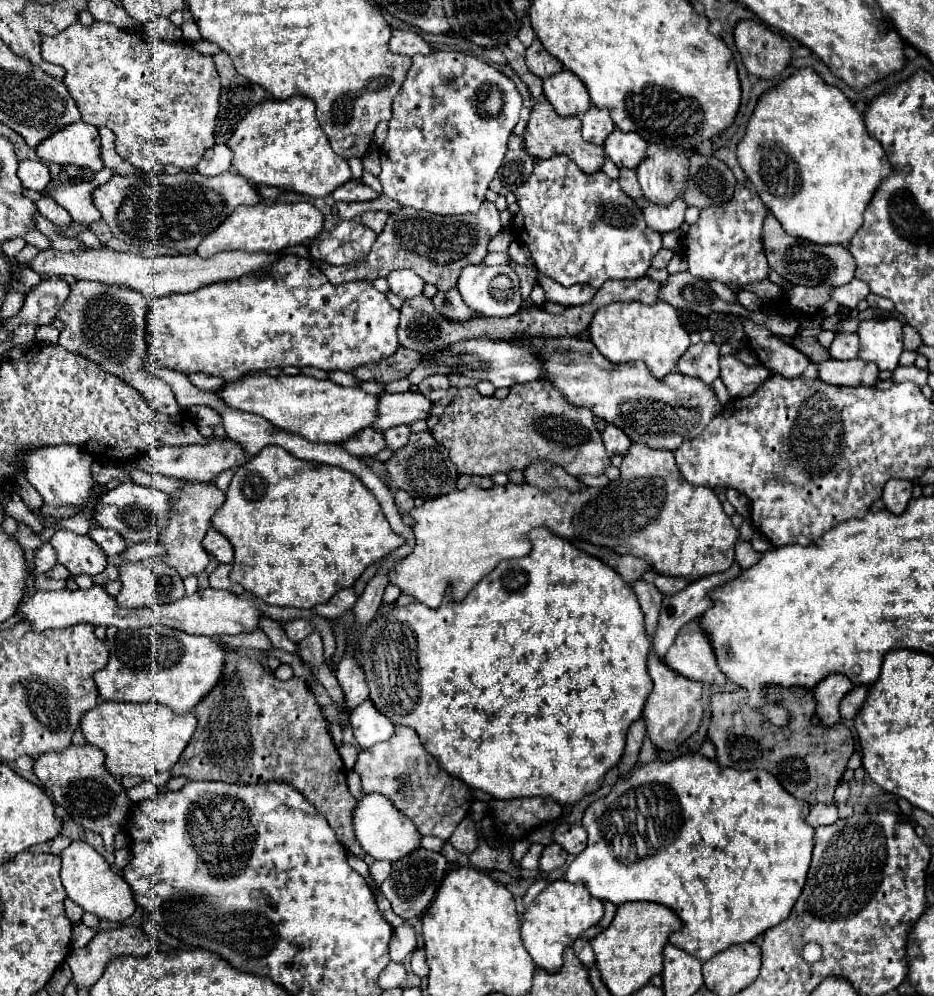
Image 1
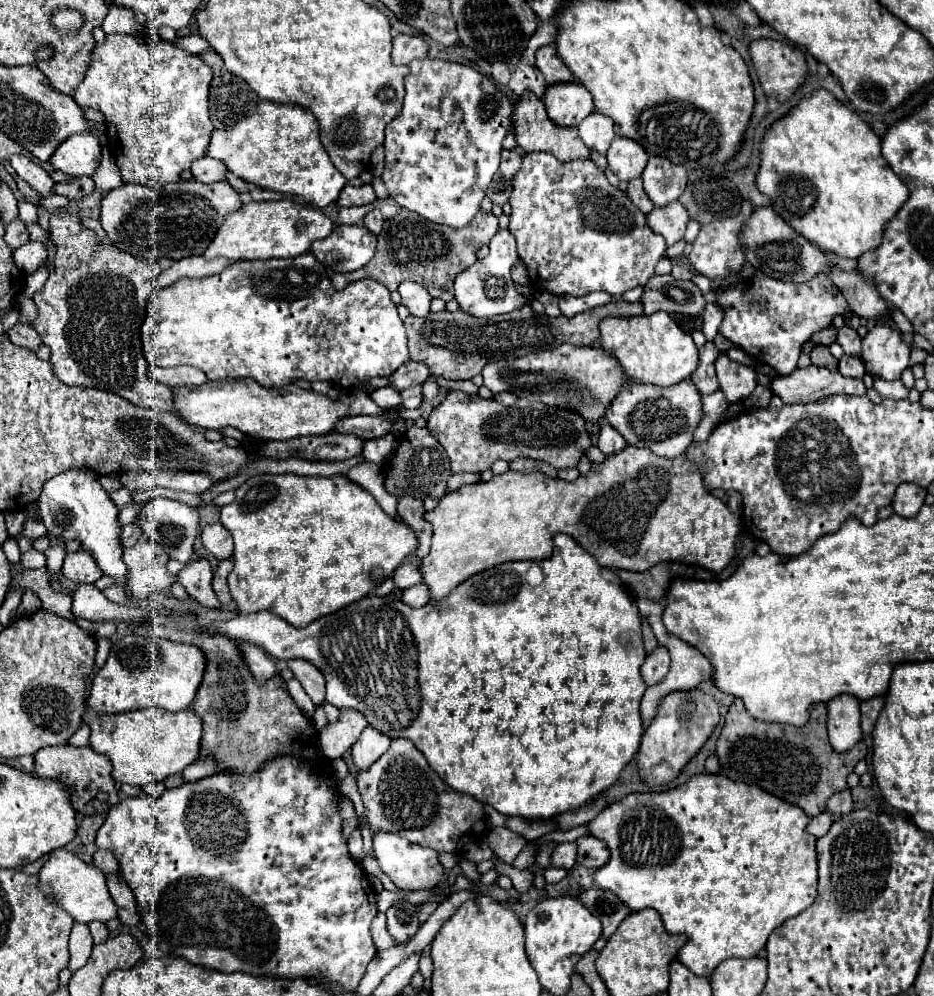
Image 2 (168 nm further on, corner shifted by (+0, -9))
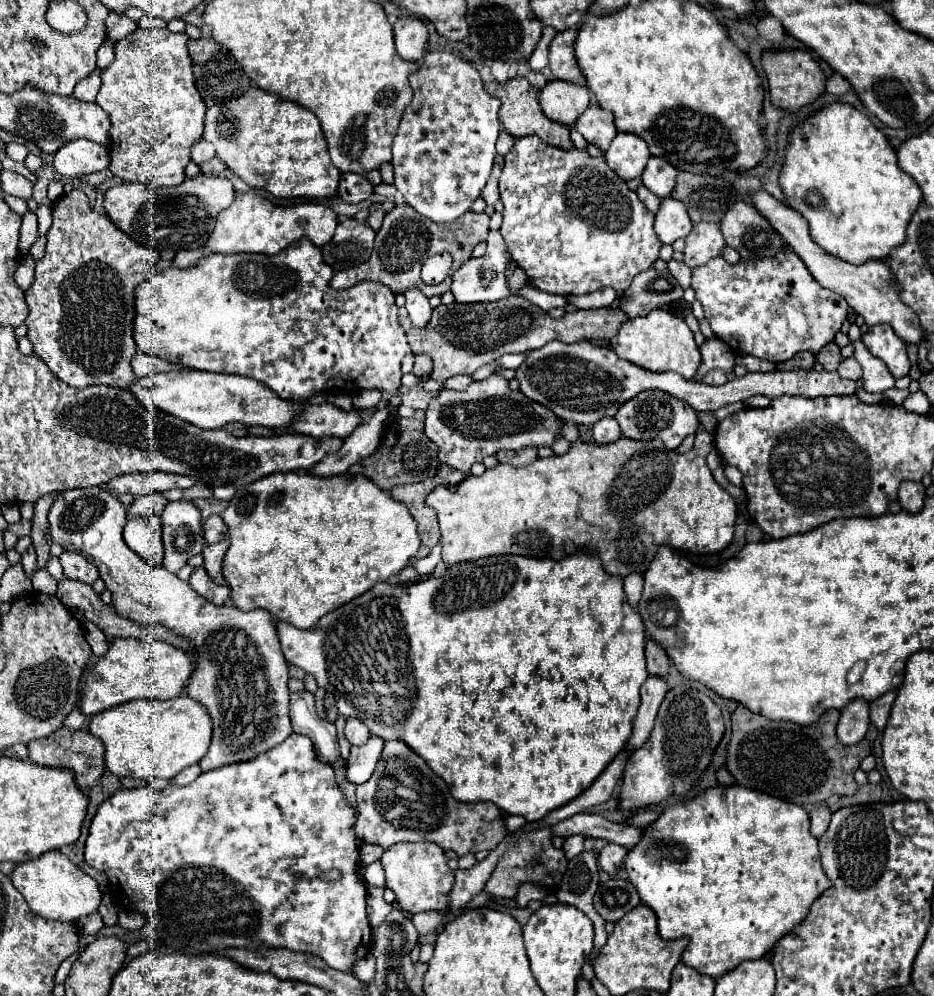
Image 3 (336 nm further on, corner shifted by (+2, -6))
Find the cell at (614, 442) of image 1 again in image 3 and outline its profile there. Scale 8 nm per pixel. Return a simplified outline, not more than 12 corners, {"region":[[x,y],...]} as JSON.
{"region":[[599,419],[593,425],[593,439],[599,445],[621,437],[615,419]]}

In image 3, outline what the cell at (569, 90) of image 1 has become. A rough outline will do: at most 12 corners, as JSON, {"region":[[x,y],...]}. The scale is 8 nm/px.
{"region":[[569,81],[539,91],[543,113],[563,125],[589,107],[591,93]]}

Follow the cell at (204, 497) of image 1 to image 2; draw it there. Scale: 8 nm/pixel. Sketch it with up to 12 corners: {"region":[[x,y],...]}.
{"region":[[207,558],[181,570],[181,586],[205,608],[219,608]]}

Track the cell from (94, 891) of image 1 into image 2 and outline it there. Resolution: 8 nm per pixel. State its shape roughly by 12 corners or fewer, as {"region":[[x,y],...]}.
{"region":[[65,848],[39,888],[75,922],[117,918],[105,876]]}

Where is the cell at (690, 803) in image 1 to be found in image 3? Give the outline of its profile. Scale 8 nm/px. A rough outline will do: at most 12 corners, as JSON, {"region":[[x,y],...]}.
{"region":[[715,787],[625,859],[721,977],[831,881],[801,805]]}

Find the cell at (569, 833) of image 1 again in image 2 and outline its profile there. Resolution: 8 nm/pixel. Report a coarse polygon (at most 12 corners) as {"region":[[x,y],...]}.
{"region":[[593,836],[577,838],[577,864],[599,868],[607,846]]}

